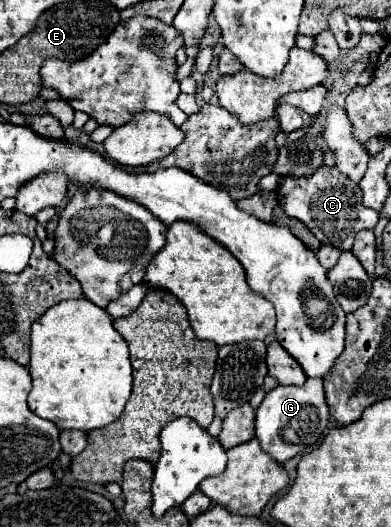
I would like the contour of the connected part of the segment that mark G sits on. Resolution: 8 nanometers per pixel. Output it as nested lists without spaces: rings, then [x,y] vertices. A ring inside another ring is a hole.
[[[308,379],[302,387],[278,385],[276,389],[272,389],[256,409],[254,431],[264,453],[268,453],[276,463],[284,463],[304,451],[308,445],[314,445],[322,437],[326,423],[328,405],[324,399],[322,379]]]

